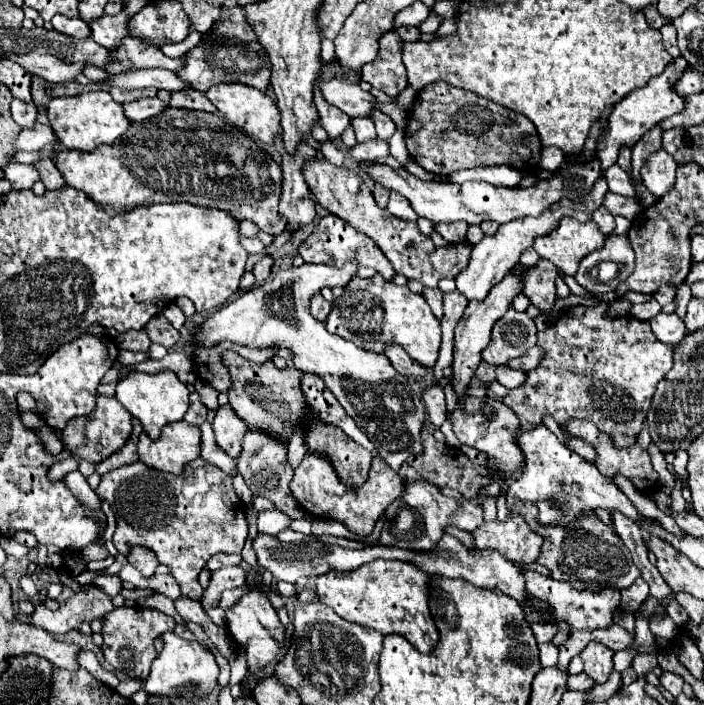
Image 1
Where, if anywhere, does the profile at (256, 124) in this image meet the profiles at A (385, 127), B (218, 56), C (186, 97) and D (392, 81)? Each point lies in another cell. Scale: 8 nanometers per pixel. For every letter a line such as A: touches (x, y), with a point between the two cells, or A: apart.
A: apart
B: touches (238, 83)
C: touches (211, 102)
D: apart

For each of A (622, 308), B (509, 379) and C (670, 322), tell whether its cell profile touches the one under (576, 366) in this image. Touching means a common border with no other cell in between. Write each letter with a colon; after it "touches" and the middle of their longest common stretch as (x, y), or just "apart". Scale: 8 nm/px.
A: touches (615, 316)
B: touches (521, 384)
C: touches (655, 336)

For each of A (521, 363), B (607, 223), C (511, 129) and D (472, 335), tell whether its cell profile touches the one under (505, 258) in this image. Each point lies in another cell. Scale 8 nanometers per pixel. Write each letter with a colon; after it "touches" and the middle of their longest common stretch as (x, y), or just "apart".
A: apart
B: touches (594, 210)
C: apart
D: touches (490, 289)

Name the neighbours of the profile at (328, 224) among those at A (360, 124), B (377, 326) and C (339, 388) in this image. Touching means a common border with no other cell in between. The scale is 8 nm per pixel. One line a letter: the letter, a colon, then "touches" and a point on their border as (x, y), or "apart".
A: apart
B: touches (383, 277)
C: touches (332, 265)

